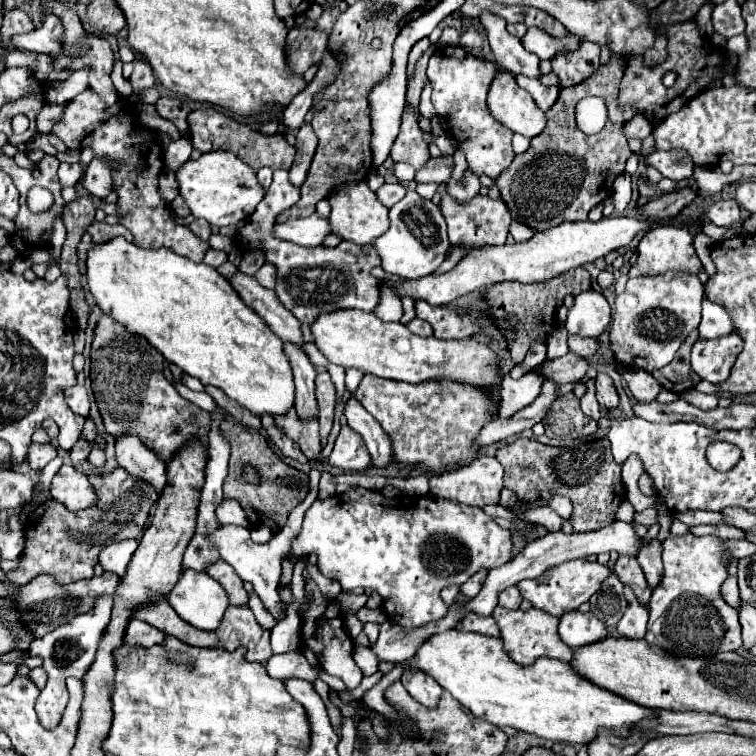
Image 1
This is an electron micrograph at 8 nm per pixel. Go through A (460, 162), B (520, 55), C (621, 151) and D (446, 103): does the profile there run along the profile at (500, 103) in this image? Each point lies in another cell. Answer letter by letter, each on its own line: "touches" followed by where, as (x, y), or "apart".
A: apart
B: touches (506, 70)
C: touches (542, 129)
D: touches (489, 110)

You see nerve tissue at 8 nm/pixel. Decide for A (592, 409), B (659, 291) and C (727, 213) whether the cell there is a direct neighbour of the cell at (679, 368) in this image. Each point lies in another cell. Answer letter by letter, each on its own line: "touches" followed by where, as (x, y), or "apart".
A: apart
B: touches (676, 353)
C: apart

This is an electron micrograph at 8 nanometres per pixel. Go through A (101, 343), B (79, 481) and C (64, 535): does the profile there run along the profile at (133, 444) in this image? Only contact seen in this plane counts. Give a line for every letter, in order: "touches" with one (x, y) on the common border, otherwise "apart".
A: touches (143, 441)
B: apart
C: touches (139, 477)

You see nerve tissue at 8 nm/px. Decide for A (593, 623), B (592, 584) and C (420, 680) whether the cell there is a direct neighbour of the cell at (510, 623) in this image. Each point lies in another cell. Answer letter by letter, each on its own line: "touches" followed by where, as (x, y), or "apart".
A: touches (559, 636)
B: touches (545, 611)
C: apart

